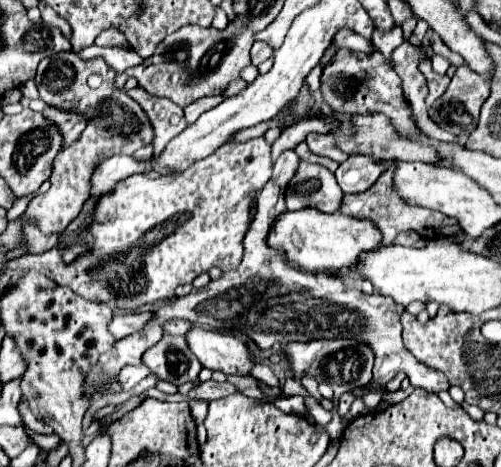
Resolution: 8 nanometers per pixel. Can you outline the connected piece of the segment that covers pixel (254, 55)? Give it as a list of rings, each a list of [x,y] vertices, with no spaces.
[[[255,41],[253,43],[253,47],[251,47],[251,61],[253,61],[253,65],[263,63],[271,55],[273,55],[273,49],[267,43],[261,43],[261,41]]]

